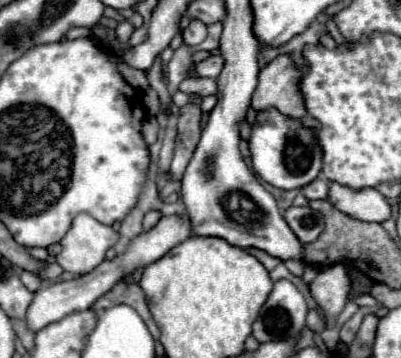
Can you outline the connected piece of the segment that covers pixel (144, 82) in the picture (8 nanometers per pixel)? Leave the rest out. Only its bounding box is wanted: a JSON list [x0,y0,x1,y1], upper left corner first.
[120,67,148,89]

